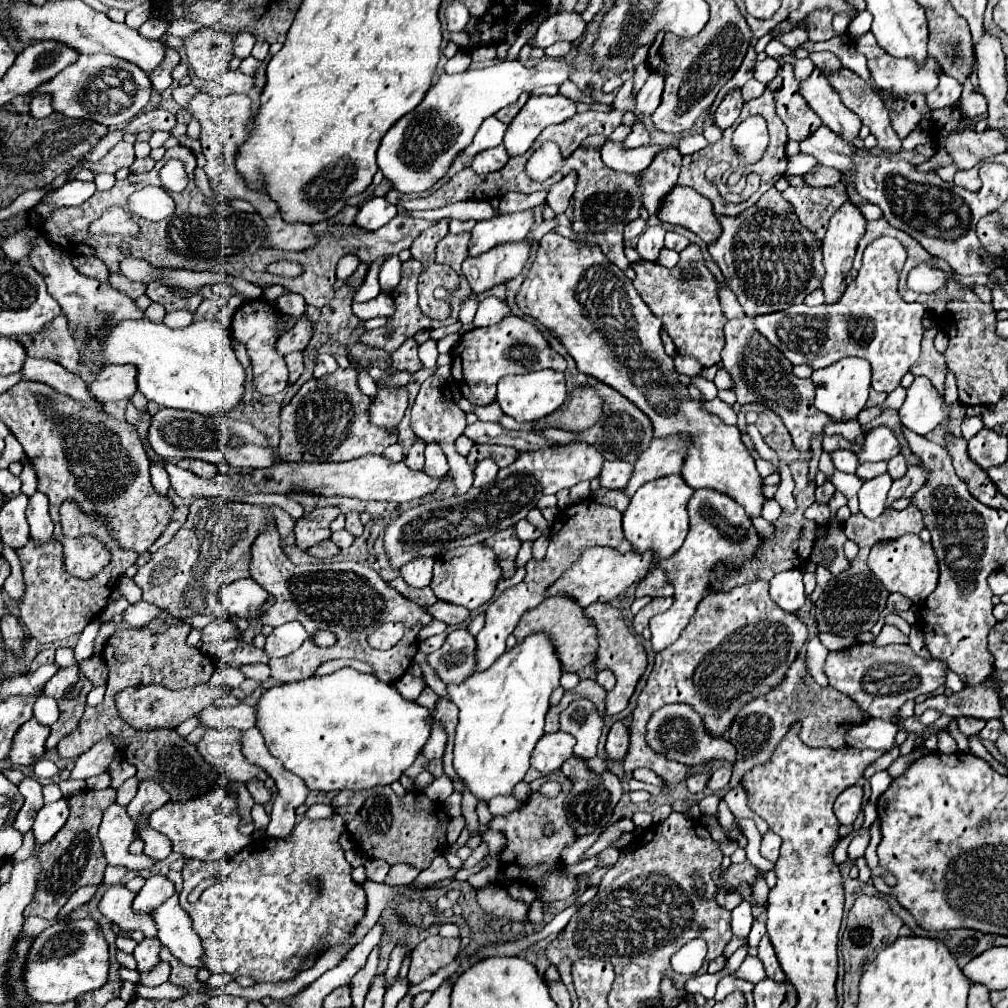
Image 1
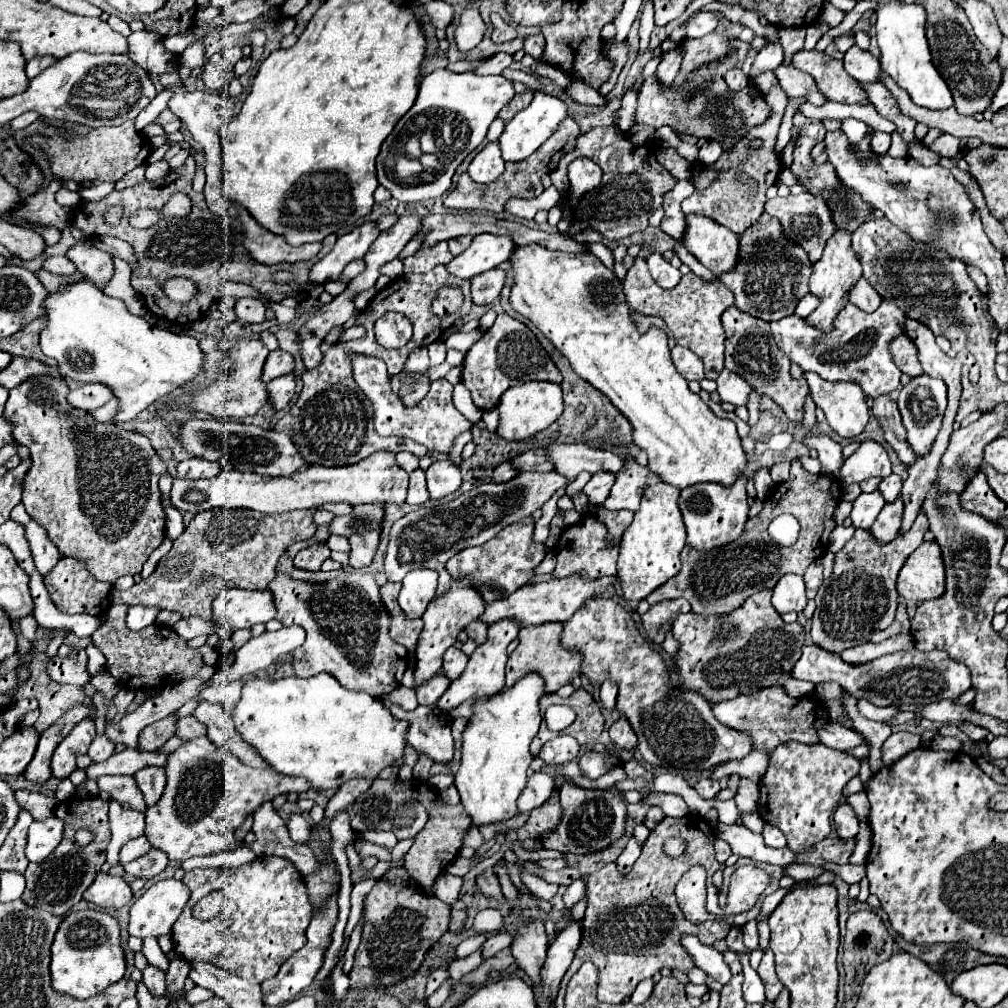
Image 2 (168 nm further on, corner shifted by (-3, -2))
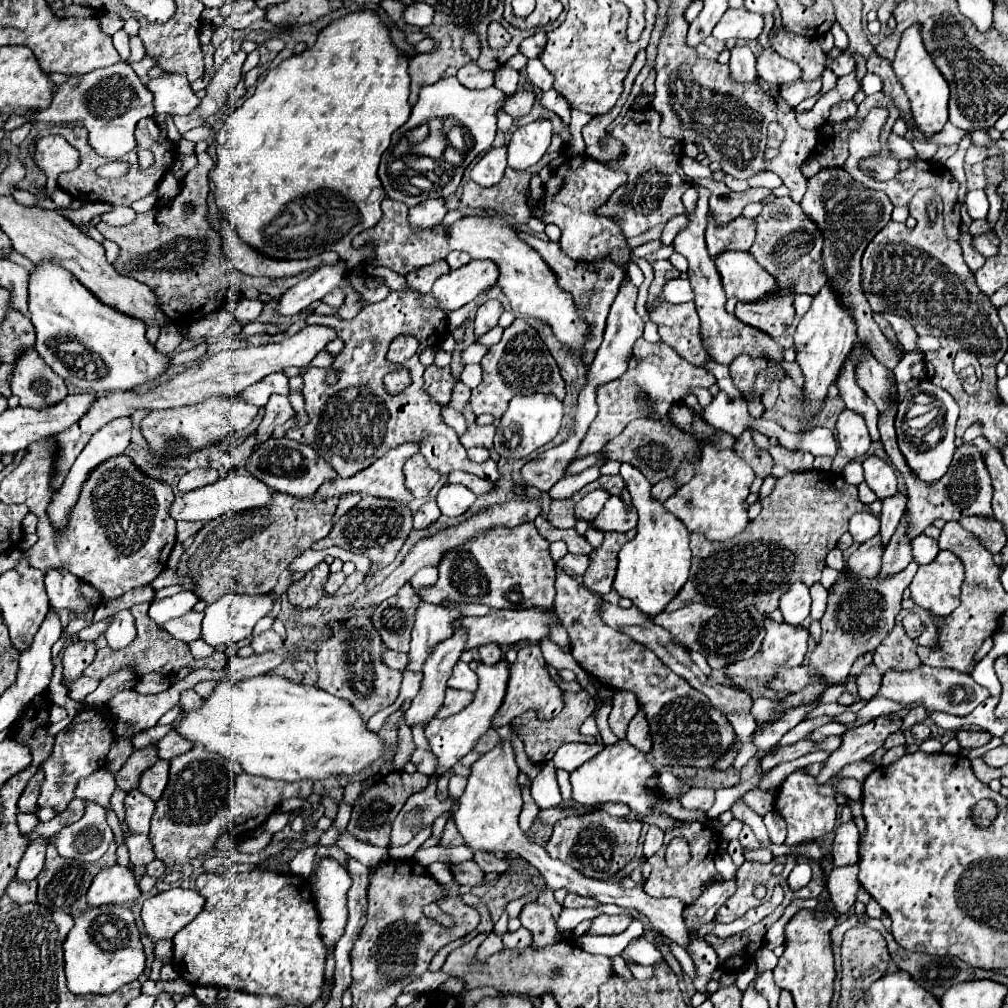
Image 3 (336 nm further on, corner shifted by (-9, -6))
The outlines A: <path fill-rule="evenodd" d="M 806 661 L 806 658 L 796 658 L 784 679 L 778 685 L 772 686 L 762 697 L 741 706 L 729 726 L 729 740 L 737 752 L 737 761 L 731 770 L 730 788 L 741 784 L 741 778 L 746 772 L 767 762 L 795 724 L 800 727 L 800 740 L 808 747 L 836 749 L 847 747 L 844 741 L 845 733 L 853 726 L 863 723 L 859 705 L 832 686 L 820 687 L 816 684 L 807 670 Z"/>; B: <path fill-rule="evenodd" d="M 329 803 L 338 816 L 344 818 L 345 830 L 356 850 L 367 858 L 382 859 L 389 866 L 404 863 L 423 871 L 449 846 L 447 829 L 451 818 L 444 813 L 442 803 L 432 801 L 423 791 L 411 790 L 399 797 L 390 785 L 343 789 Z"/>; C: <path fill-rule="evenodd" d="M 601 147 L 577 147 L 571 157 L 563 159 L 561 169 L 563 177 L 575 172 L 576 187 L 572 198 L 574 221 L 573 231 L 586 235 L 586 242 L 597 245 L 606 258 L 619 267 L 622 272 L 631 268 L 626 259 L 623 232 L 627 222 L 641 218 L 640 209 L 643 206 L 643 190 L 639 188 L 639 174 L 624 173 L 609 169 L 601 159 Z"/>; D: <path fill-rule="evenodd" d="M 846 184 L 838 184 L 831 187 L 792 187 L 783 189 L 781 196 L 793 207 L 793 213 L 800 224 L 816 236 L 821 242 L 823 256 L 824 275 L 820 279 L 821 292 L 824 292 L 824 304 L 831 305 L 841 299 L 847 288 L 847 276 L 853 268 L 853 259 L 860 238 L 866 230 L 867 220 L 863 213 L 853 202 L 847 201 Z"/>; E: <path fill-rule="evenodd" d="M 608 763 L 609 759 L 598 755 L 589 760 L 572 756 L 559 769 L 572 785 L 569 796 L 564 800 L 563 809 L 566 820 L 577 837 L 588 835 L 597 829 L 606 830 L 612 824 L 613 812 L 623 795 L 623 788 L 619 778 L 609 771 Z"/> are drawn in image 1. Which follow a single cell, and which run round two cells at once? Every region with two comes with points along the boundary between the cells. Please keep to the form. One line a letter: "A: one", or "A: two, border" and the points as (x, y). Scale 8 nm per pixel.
A: one
B: one
C: one
D: two, border (847, 201), (829, 218), (821, 241)
E: two, border (585, 760), (585, 765), (596, 774), (608, 771)

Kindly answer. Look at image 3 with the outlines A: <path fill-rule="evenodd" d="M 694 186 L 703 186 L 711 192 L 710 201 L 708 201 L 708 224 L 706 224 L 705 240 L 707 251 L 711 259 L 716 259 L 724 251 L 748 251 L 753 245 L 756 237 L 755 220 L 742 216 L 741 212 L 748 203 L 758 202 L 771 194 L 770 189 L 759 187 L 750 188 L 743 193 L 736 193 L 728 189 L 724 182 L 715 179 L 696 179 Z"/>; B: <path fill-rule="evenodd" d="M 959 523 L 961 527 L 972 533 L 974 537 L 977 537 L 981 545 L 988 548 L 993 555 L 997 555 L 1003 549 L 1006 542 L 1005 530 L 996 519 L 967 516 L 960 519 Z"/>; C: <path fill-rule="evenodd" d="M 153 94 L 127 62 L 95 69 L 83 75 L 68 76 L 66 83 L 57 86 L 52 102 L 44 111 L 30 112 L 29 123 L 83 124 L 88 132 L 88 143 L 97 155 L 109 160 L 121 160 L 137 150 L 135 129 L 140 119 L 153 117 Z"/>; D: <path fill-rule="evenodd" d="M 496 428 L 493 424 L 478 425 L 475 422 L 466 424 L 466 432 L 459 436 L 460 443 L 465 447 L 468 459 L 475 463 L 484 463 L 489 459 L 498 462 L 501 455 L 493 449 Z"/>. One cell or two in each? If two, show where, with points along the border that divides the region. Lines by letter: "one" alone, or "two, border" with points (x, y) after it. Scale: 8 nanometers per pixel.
A: two, border (709, 213), (720, 225), (725, 224), (738, 215), (741, 216)
B: one
C: one
D: two, border (466, 449), (471, 446), (484, 446), (488, 450), (490, 458)

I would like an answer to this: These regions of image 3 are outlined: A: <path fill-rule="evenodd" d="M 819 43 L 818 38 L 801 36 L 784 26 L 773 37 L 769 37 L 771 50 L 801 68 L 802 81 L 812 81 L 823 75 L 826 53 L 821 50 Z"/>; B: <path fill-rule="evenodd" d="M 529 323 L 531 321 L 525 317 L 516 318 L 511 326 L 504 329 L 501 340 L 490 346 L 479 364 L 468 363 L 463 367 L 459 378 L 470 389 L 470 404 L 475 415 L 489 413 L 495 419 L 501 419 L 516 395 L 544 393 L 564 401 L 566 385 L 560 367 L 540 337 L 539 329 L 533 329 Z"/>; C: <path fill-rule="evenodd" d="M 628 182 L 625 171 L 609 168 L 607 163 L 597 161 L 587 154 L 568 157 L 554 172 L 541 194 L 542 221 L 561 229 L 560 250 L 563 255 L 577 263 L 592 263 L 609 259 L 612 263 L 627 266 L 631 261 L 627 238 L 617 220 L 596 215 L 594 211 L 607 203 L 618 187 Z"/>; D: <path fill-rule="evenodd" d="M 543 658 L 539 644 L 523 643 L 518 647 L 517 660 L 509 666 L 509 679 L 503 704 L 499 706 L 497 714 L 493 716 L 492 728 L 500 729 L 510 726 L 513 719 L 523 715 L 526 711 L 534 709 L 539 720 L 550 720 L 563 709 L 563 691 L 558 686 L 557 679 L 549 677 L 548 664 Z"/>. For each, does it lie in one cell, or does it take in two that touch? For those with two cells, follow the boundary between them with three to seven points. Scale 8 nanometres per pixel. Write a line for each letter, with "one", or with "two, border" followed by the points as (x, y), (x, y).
A: one
B: two, border (480, 363), (479, 365), (482, 368), (481, 379), (470, 390)
C: one
D: one

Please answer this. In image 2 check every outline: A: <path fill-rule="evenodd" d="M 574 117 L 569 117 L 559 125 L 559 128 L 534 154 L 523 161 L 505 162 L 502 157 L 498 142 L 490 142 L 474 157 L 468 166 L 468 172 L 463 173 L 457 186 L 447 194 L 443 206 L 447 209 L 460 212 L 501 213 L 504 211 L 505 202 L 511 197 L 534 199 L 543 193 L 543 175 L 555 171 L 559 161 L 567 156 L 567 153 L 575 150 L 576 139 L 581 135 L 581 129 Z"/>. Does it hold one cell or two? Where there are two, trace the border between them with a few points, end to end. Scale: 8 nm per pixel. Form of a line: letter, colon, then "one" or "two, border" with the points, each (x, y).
A: two, border (506, 162), (502, 173), (490, 182), (479, 183), (468, 172)

